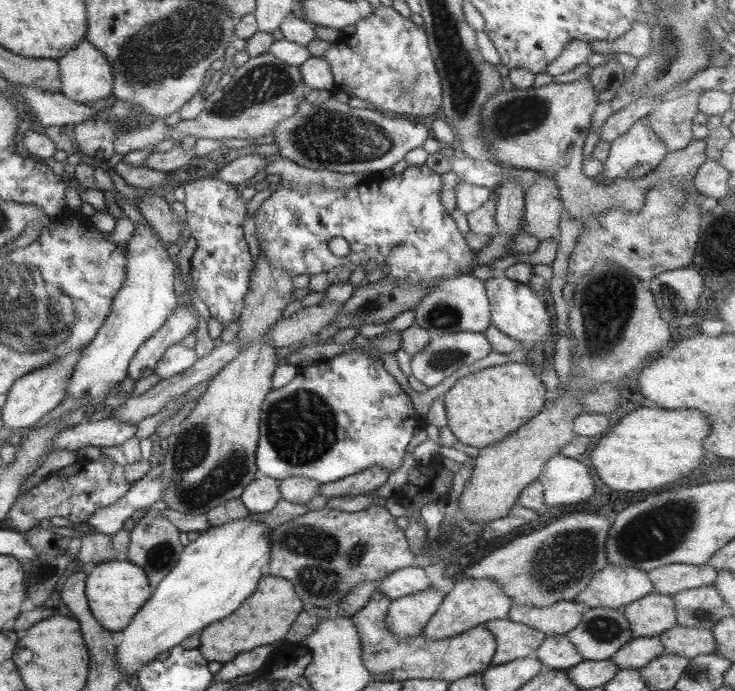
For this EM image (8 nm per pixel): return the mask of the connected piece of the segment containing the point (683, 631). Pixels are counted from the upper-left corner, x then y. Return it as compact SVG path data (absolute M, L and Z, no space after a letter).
M675 624L658 637L663 645L663 655L674 654L690 659L702 654L711 654L715 648L712 629Z

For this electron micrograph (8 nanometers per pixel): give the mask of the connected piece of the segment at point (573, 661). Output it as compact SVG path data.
M565 635L545 637L532 655L541 662L541 666L560 671L566 671L583 661L583 657Z

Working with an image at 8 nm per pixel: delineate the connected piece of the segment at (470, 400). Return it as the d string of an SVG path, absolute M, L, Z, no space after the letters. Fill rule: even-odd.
M508 362L459 378L444 394L447 428L464 445L479 450L510 435L545 404L548 393L529 366Z

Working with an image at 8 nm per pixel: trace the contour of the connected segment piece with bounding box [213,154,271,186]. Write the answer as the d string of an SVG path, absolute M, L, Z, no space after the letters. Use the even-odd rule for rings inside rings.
M259 154L239 156L239 158L228 162L213 177L219 178L221 182L237 186L237 184L242 184L244 181L249 180L249 178L253 178L257 172L267 165L269 159L271 159L271 156Z

